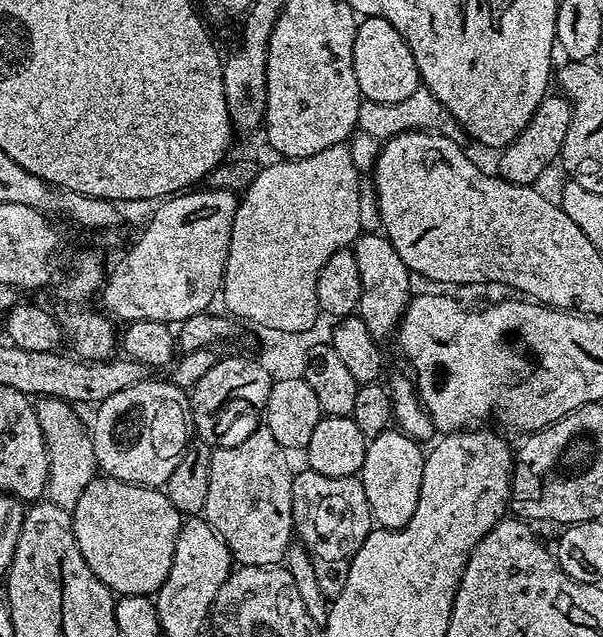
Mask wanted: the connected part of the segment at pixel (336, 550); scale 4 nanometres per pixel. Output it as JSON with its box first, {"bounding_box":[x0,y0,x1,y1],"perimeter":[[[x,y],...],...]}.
{"bounding_box":[293,469,373,597],"perimeter":[[[308,469],[294,474],[293,529],[313,562],[319,589],[326,597],[343,593],[343,585],[347,585],[349,561],[359,545],[363,545],[373,526],[373,514],[367,505],[367,493],[363,493],[360,478],[351,475],[323,477],[323,473]]]}

